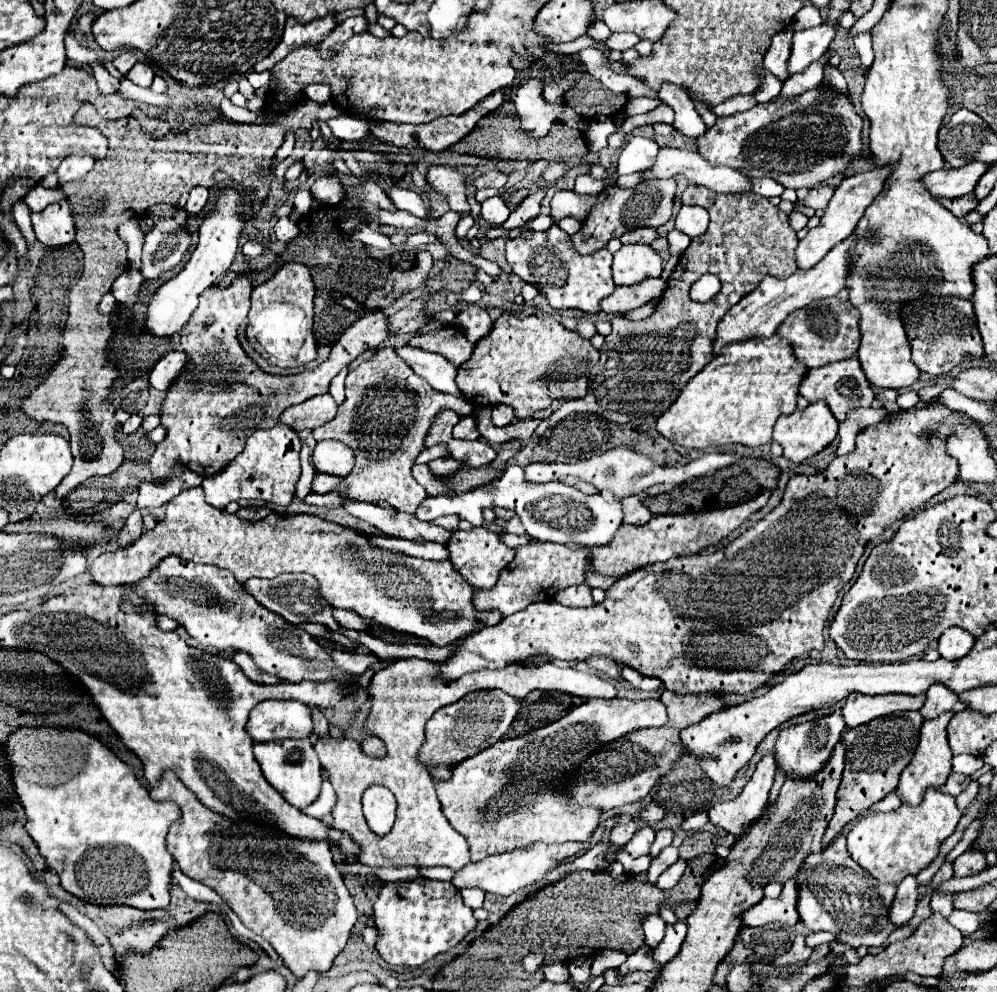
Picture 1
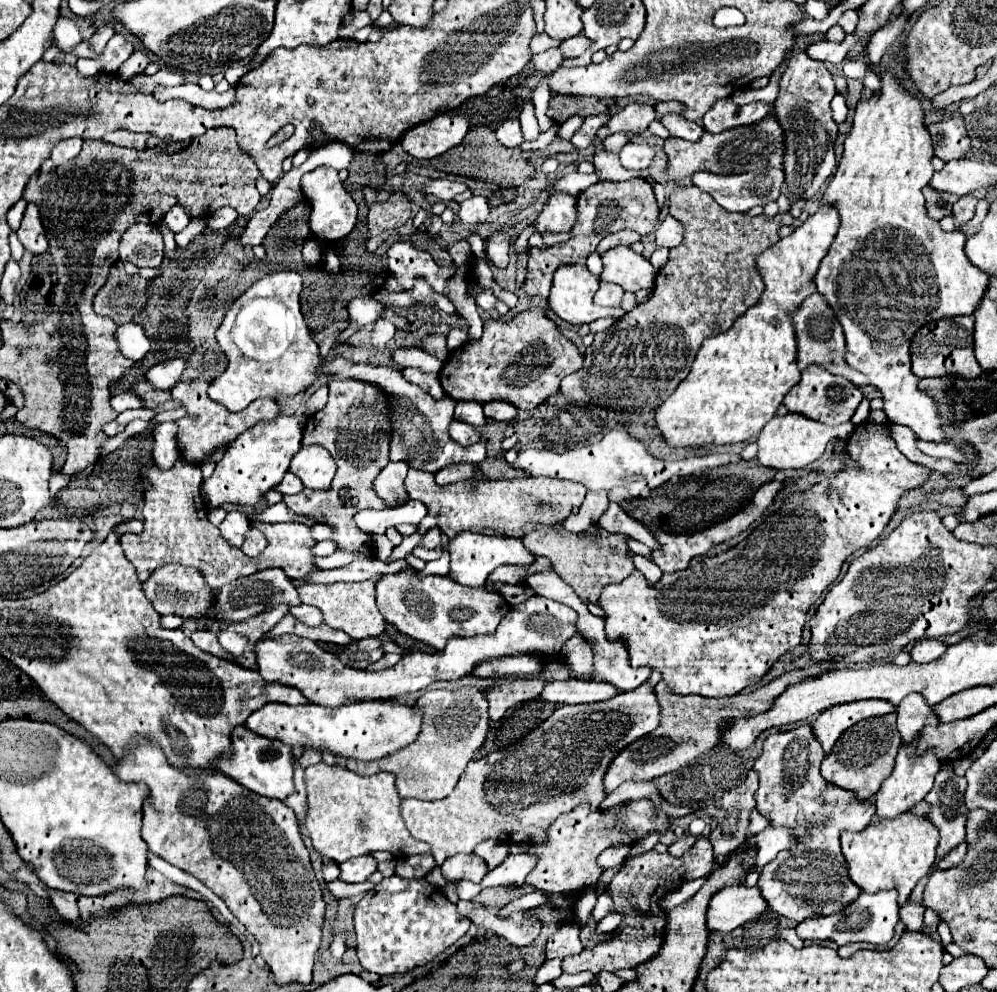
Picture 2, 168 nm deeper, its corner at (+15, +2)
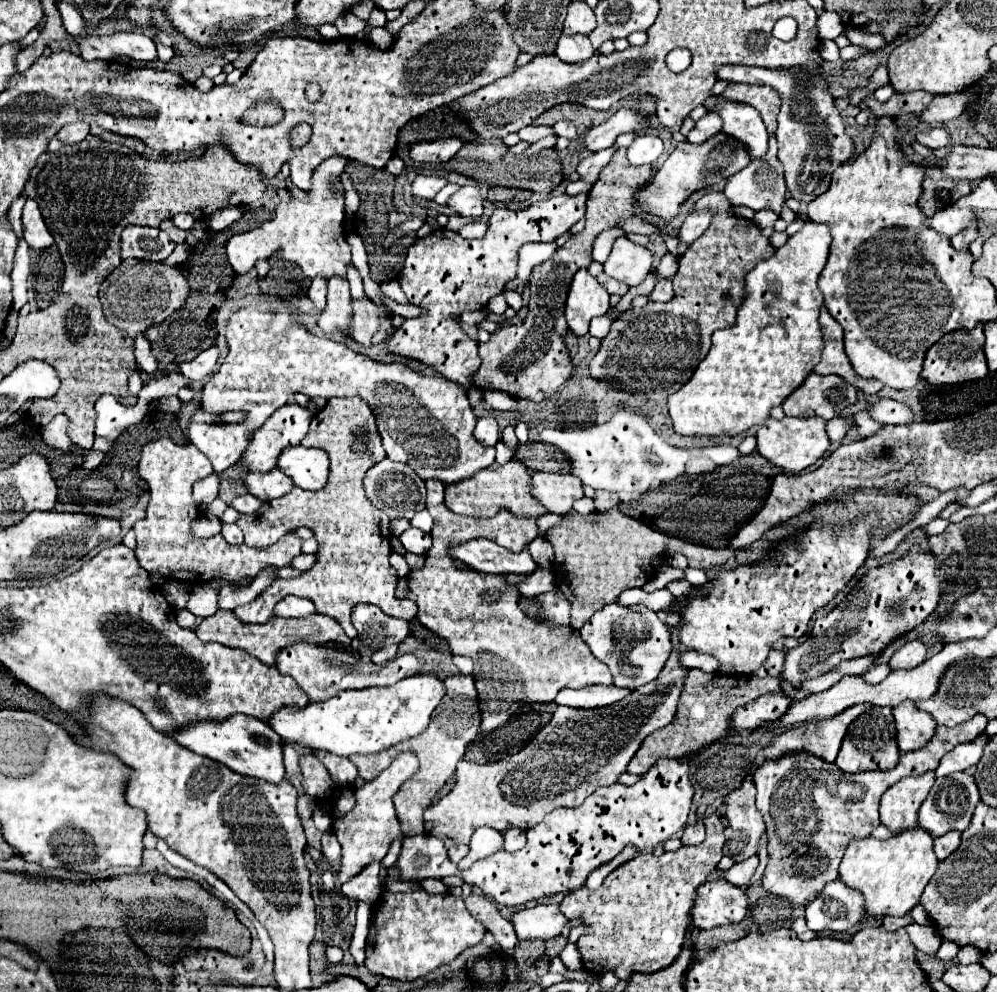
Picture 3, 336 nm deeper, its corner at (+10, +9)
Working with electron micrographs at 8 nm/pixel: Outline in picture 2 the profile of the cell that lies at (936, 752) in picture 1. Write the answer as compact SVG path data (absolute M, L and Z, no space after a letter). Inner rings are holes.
M917 741L913 745L901 745L899 749L899 755L897 755L897 763L895 763L895 769L893 773L883 781L881 789L877 791L875 795L875 805L877 805L877 817L879 819L893 819L905 811L909 811L911 807L915 807L919 801L925 799L925 795L931 791L933 787L933 779L941 767L939 759L931 753L923 753L919 757L913 757L915 753L915 747L917 747Z

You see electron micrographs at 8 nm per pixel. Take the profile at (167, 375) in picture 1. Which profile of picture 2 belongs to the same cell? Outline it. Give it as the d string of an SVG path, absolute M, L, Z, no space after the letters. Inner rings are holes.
M169 359L149 369L147 381L159 389L171 389L185 377L185 371L187 371L185 359Z

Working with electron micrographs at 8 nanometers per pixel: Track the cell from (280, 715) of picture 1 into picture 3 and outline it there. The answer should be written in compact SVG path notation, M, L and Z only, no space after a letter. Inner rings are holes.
M416 674L390 688L338 692L326 702L310 702L304 708L284 706L270 716L268 724L288 744L326 750L338 756L376 754L422 734L442 696L444 684L436 674Z

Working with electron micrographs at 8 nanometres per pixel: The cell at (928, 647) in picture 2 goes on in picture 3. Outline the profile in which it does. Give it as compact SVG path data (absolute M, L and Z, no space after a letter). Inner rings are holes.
M912 640L896 650L896 654L890 660L892 668L914 668L924 662L928 652L928 646L922 640Z

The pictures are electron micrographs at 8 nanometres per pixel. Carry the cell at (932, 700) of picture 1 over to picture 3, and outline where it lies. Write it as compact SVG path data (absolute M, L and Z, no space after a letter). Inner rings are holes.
M910 700L894 708L894 720L900 752L910 752L926 746L936 728L936 720L928 712L918 710Z

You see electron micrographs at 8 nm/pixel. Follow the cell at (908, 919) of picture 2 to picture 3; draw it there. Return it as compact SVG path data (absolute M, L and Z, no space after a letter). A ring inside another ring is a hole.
M912 924L912 926L906 926L906 932L908 932L910 940L914 942L914 946L920 952L924 952L926 956L936 954L936 950L940 948L942 936L938 934L938 930L934 926L918 926L918 924Z

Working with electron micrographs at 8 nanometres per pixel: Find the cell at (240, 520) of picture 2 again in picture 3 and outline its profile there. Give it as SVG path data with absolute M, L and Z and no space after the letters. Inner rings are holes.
M222 524L222 536L226 542L230 544L242 544L242 530L238 528L238 524Z

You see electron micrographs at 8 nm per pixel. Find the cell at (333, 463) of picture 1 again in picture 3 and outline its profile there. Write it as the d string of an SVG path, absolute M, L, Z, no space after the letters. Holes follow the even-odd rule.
M292 446L280 454L278 468L290 476L296 486L306 490L320 490L328 482L330 458L320 448Z

